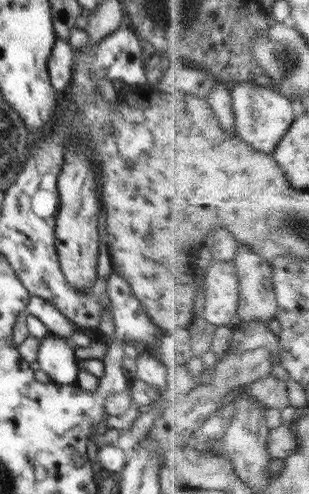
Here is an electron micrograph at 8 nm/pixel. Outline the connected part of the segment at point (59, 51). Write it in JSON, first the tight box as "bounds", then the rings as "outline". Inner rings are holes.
{"bounds":[48,37,74,92],"outline":[[[58,37],[48,59],[48,74],[56,92],[63,91],[72,81],[73,55],[74,50],[70,42]]]}

